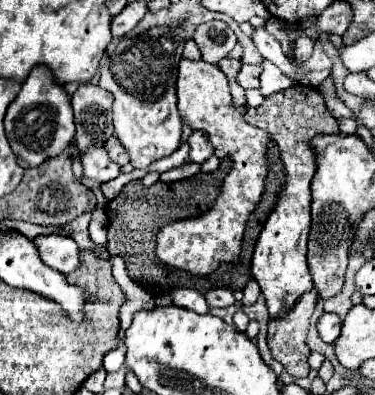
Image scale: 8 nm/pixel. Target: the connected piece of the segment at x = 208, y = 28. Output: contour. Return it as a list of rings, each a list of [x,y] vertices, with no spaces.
[[[212,20],[200,24],[194,32],[194,42],[200,46],[202,60],[208,64],[218,64],[236,44],[236,34],[222,20]]]

